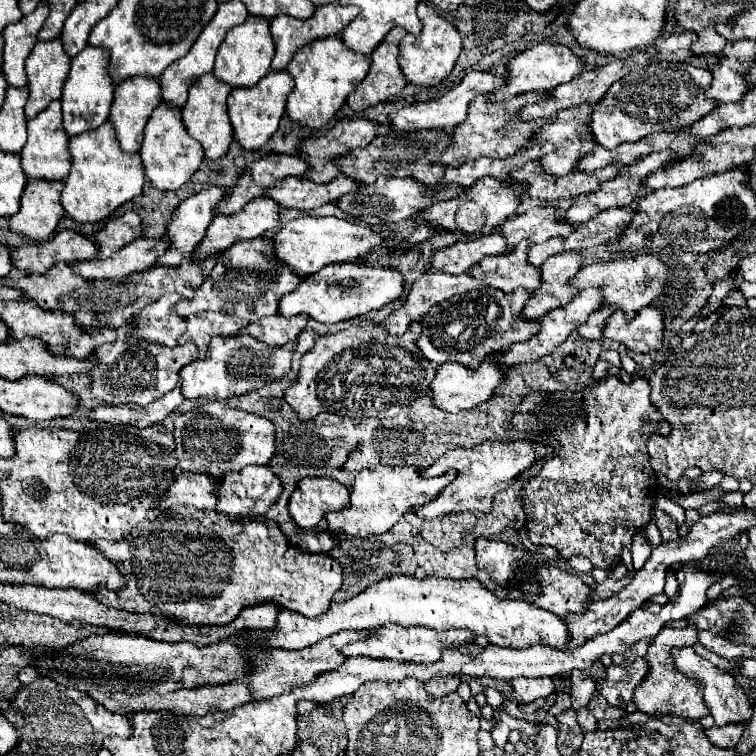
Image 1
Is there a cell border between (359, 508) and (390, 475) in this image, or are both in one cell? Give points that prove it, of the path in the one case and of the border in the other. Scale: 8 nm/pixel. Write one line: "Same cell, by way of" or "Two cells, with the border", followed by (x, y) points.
Same cell, by way of (383, 496)

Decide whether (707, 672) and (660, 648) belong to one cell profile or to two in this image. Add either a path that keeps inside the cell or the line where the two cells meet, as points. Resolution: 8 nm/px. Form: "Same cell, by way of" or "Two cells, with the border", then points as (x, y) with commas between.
Two cells, with the border (692, 647), (673, 647), (671, 649), (671, 657), (673, 658), (676, 670), (680, 671), (680, 674), (702, 686), (709, 715)

